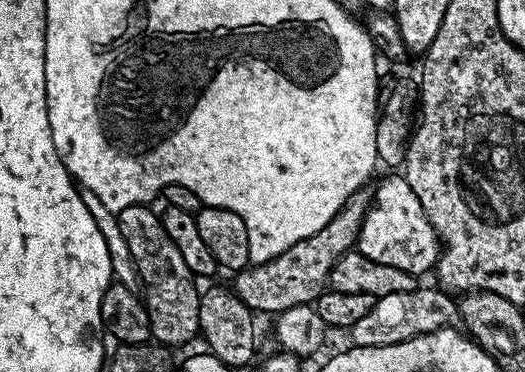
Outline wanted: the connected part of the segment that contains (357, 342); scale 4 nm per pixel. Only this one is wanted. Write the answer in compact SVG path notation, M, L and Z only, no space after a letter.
M414 287L411 291L399 291L395 295L383 295L374 300L371 311L359 319L347 330L352 344L356 347L387 347L391 343L406 341L418 337L420 333L430 333L436 329L452 326L458 320L457 301L440 287L421 289Z

